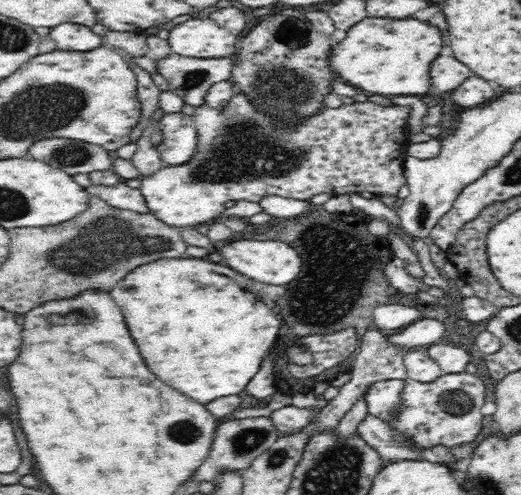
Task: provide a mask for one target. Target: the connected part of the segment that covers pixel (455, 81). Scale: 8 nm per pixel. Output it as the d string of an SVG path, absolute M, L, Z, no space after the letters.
M439 56L432 66L431 84L433 84L433 90L439 90L437 94L453 91L474 74L473 70L465 68L465 64L461 64L451 56L449 58Z

